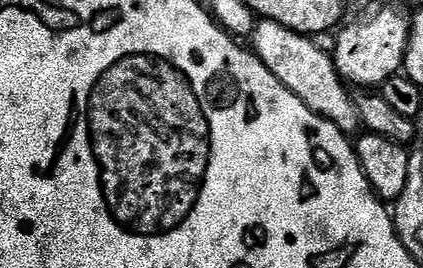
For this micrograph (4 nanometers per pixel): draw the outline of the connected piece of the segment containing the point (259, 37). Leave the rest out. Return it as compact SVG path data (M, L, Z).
M260 19L253 29L251 46L264 65L267 66L295 98L299 98L315 114L330 120L339 131L353 134L358 131L357 107L353 105L352 93L340 79L332 78L335 72L333 57L317 45L316 39L300 36L295 30L287 30L287 26L279 26L277 22Z

